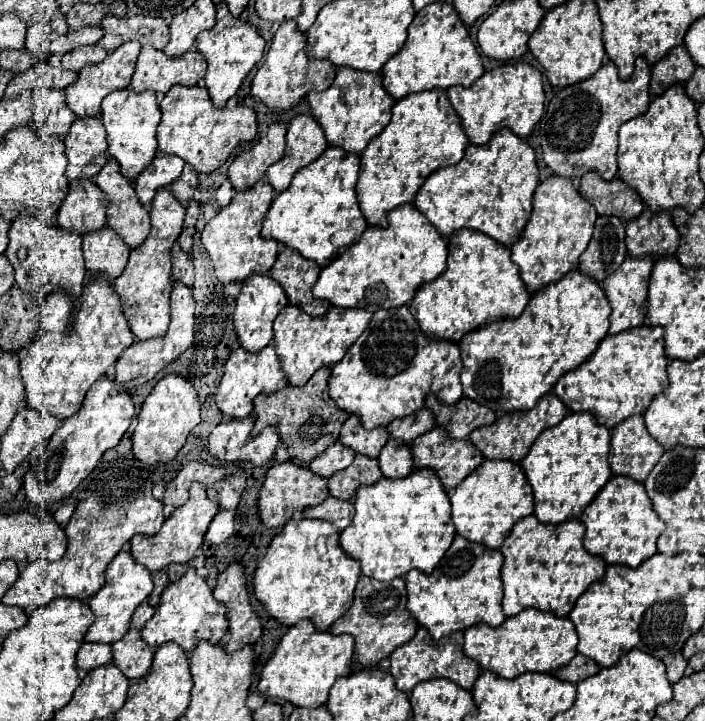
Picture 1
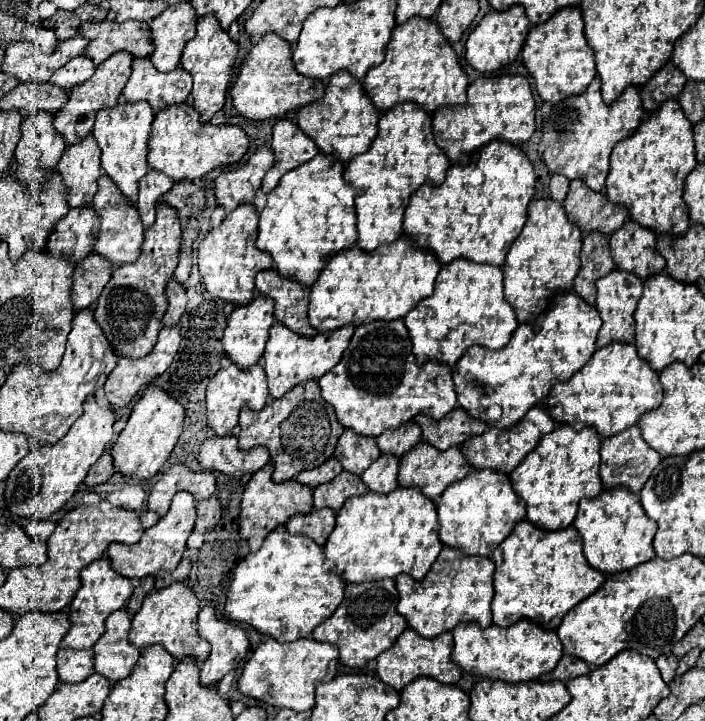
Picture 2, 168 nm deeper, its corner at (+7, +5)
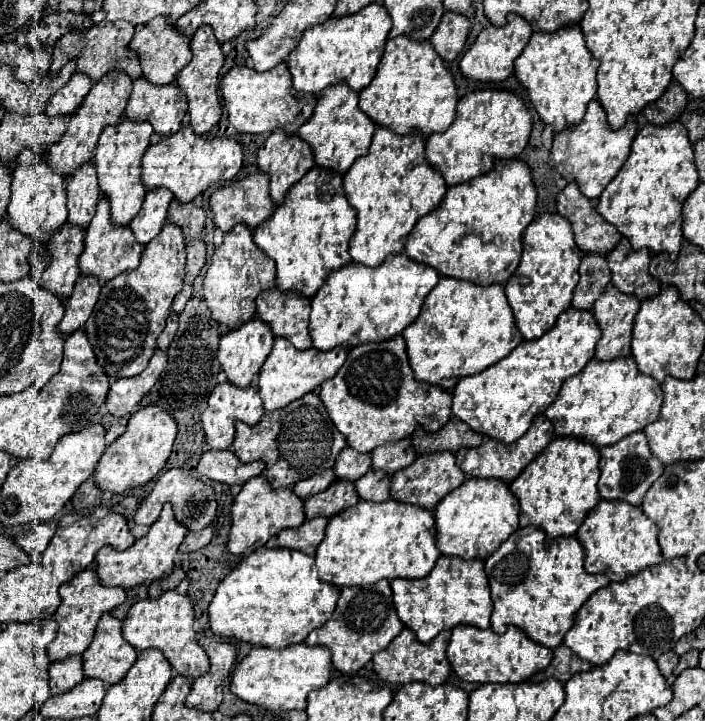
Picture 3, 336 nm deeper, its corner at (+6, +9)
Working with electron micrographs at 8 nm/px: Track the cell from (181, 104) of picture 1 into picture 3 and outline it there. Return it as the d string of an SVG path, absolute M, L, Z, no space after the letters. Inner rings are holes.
M184 123L180 131L172 135L160 135L142 157L142 183L146 187L166 187L182 203L192 201L212 183L232 179L242 167L242 145L228 137L196 135L194 129Z

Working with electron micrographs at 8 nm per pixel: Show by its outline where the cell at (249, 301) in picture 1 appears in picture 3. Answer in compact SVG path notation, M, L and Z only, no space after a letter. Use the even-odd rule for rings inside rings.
M258 317L246 321L238 329L232 329L220 337L218 361L222 371L228 375L228 381L246 387L252 383L252 377L260 371L272 349L272 329L266 321Z

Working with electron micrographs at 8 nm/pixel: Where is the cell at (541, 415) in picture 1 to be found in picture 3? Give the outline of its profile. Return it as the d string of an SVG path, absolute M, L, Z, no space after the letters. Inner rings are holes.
M540 415L532 421L526 435L522 435L518 441L514 441L510 445L504 445L498 439L488 439L480 447L464 449L458 465L468 477L496 477L496 479L502 479L502 481L510 483L538 453L542 453L542 449L550 443L550 439L554 439L554 427L550 425L550 421L544 415Z

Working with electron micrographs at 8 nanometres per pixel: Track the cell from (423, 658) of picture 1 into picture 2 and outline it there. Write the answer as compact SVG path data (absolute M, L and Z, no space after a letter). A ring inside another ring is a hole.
M405 629L395 641L395 645L377 657L377 677L395 691L401 691L417 677L431 677L439 683L449 683L449 685L457 683L461 677L461 669L451 661L451 649L453 649L451 633L441 633L435 639L423 639L413 629Z

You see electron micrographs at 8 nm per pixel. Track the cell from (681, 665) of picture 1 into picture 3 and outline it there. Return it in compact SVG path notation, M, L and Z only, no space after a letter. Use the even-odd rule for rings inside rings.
M670 651L670 653L664 653L662 657L658 657L658 669L660 669L660 673L668 679L668 677L672 677L672 671L674 671L674 667L678 665L678 655L674 653L674 651Z

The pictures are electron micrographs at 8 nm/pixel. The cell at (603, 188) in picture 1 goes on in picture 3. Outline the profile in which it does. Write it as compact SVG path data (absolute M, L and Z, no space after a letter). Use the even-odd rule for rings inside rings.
M574 181L558 195L556 209L570 221L576 245L584 253L608 253L622 239L620 231L596 211L592 199L584 197Z

